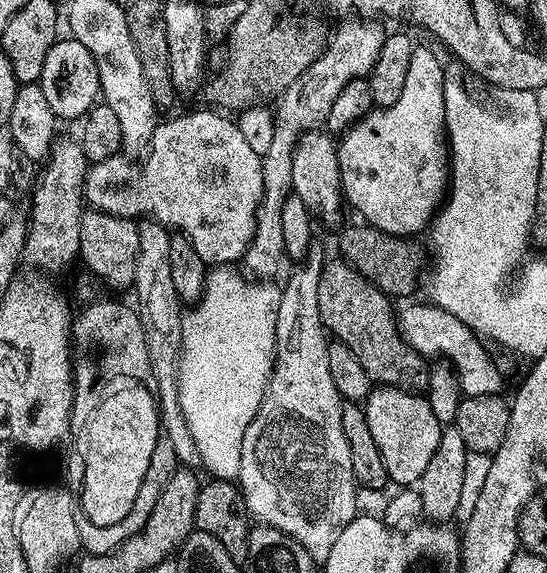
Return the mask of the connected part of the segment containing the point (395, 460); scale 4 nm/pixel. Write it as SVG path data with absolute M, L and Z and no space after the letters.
M378 385L364 400L364 410L368 417L368 429L380 448L389 482L394 485L417 484L437 451L444 428L436 419L427 396Z

